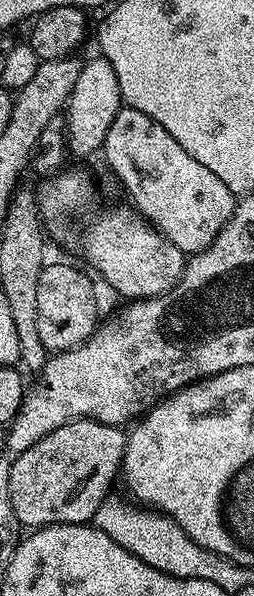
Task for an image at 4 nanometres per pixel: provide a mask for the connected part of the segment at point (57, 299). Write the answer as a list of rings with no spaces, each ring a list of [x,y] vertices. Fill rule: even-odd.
[[[49,261],[38,279],[38,335],[49,352],[72,350],[81,346],[97,328],[101,315],[96,307],[96,286],[92,283],[93,275],[87,269],[84,270],[68,262]]]

